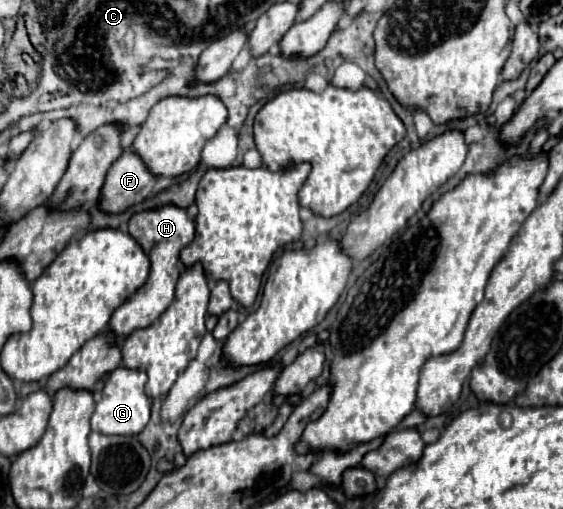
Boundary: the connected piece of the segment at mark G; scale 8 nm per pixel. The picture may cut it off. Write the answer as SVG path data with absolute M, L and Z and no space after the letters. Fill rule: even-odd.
M126 367L114 369L104 385L102 399L98 401L92 415L92 431L100 431L104 435L138 435L150 421L150 399L144 393L144 383L144 371Z

